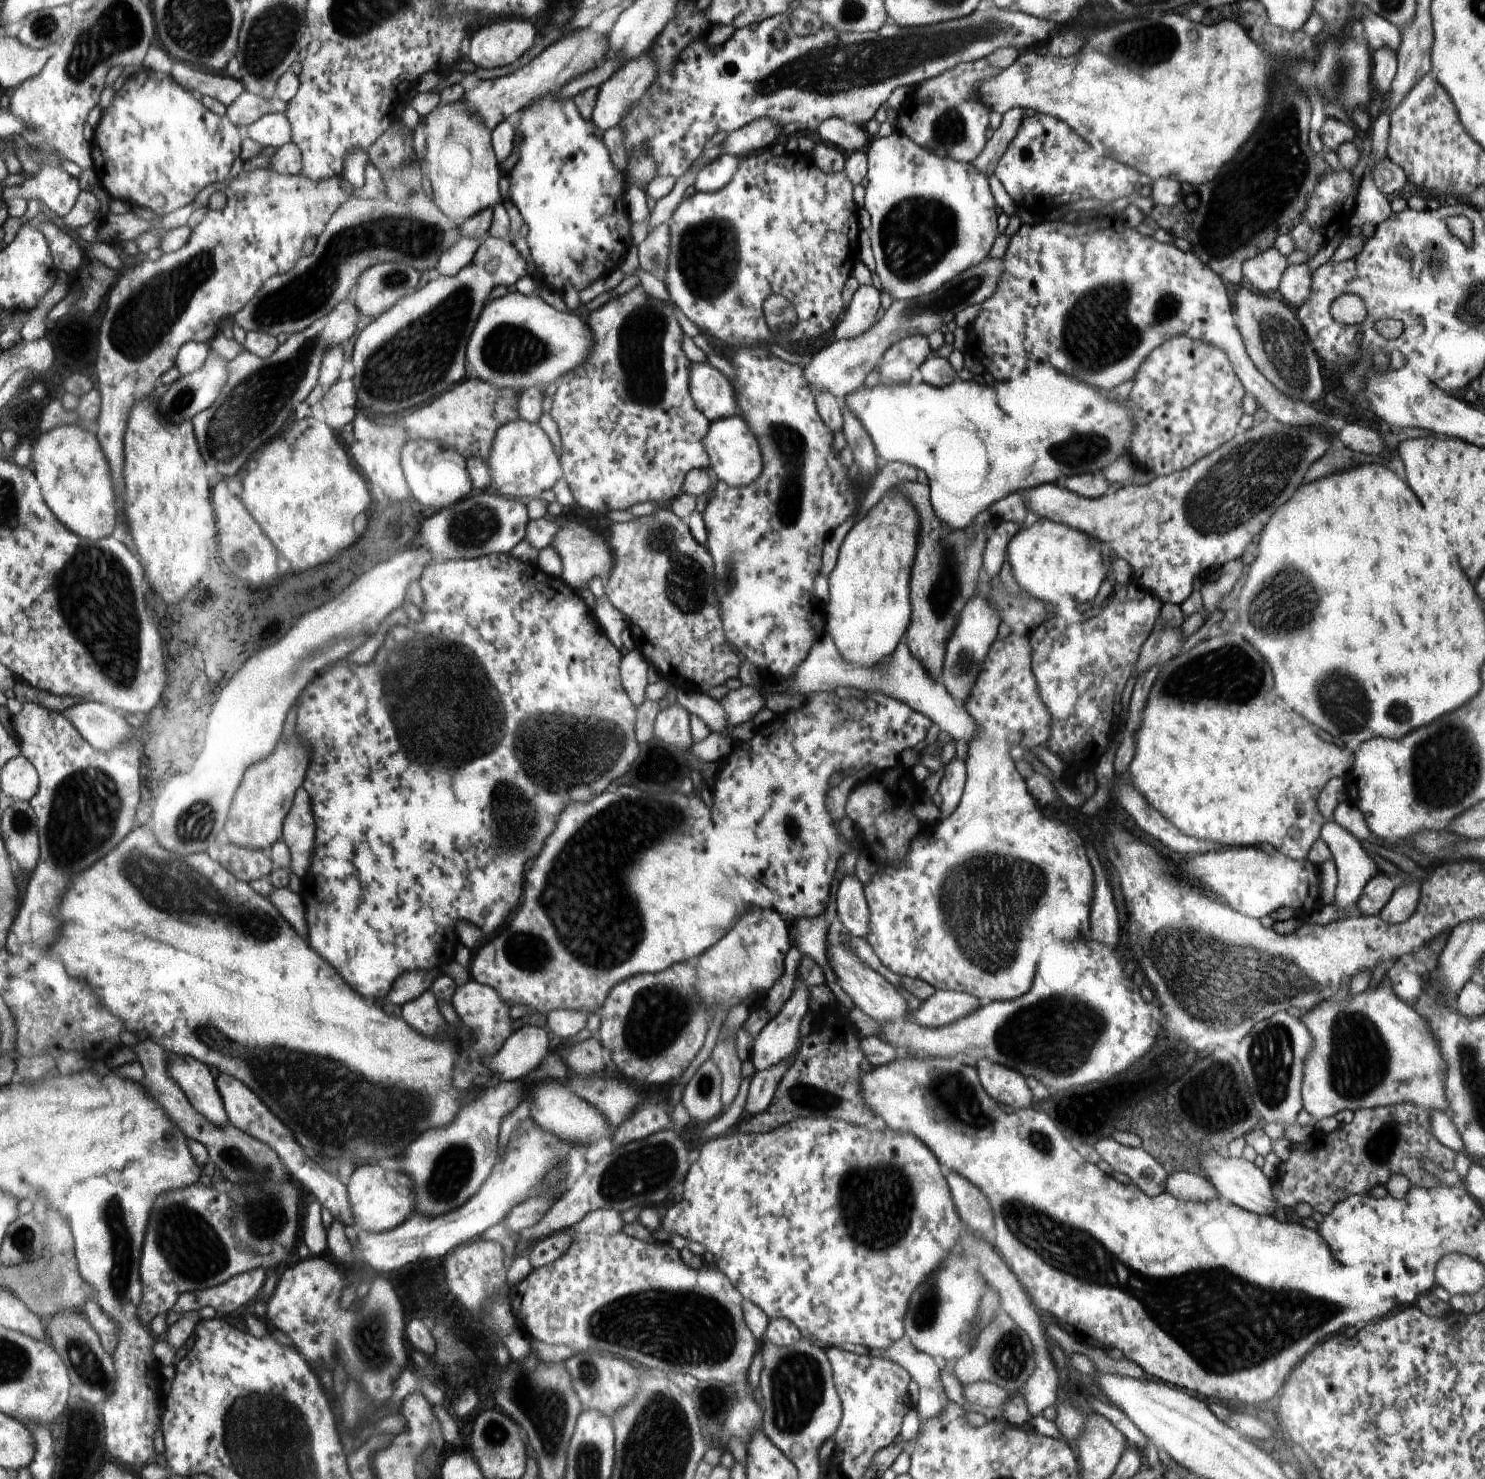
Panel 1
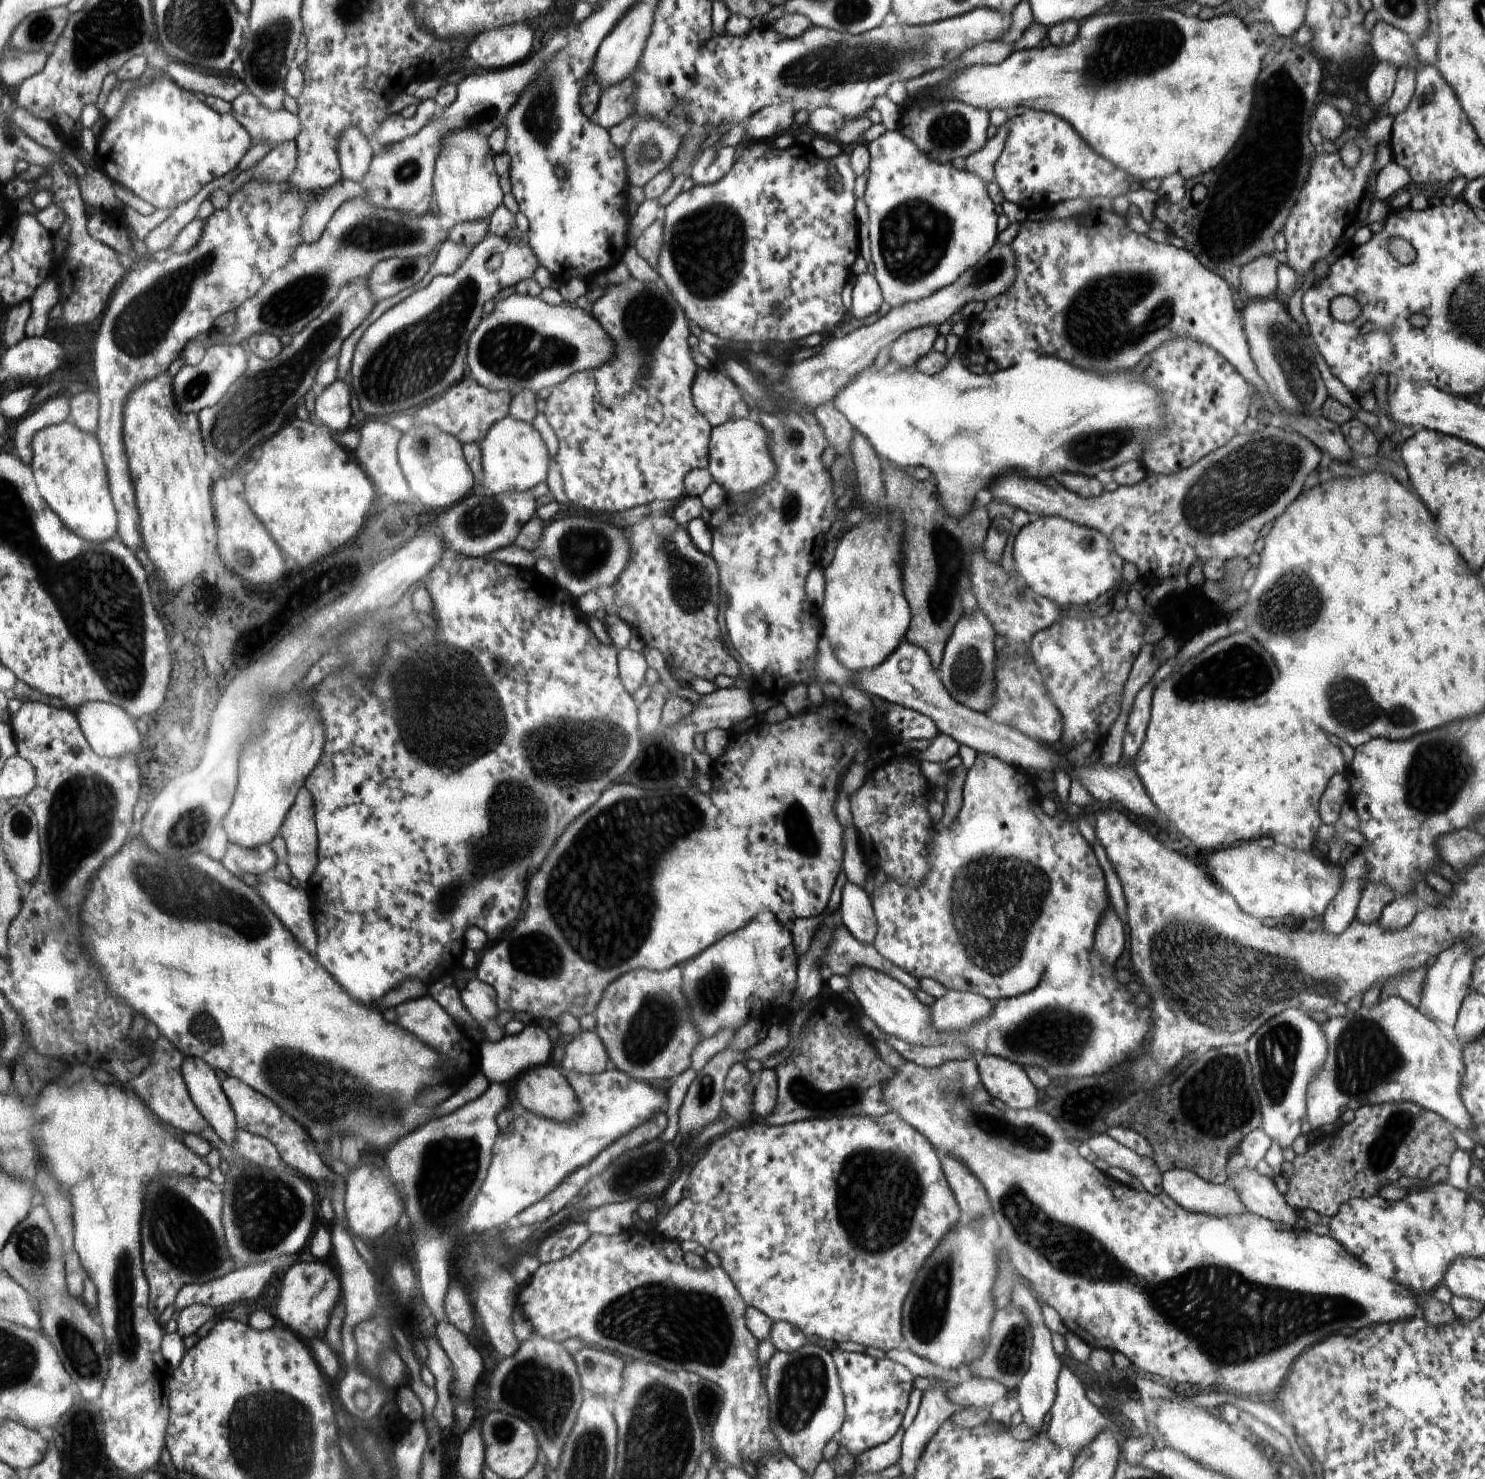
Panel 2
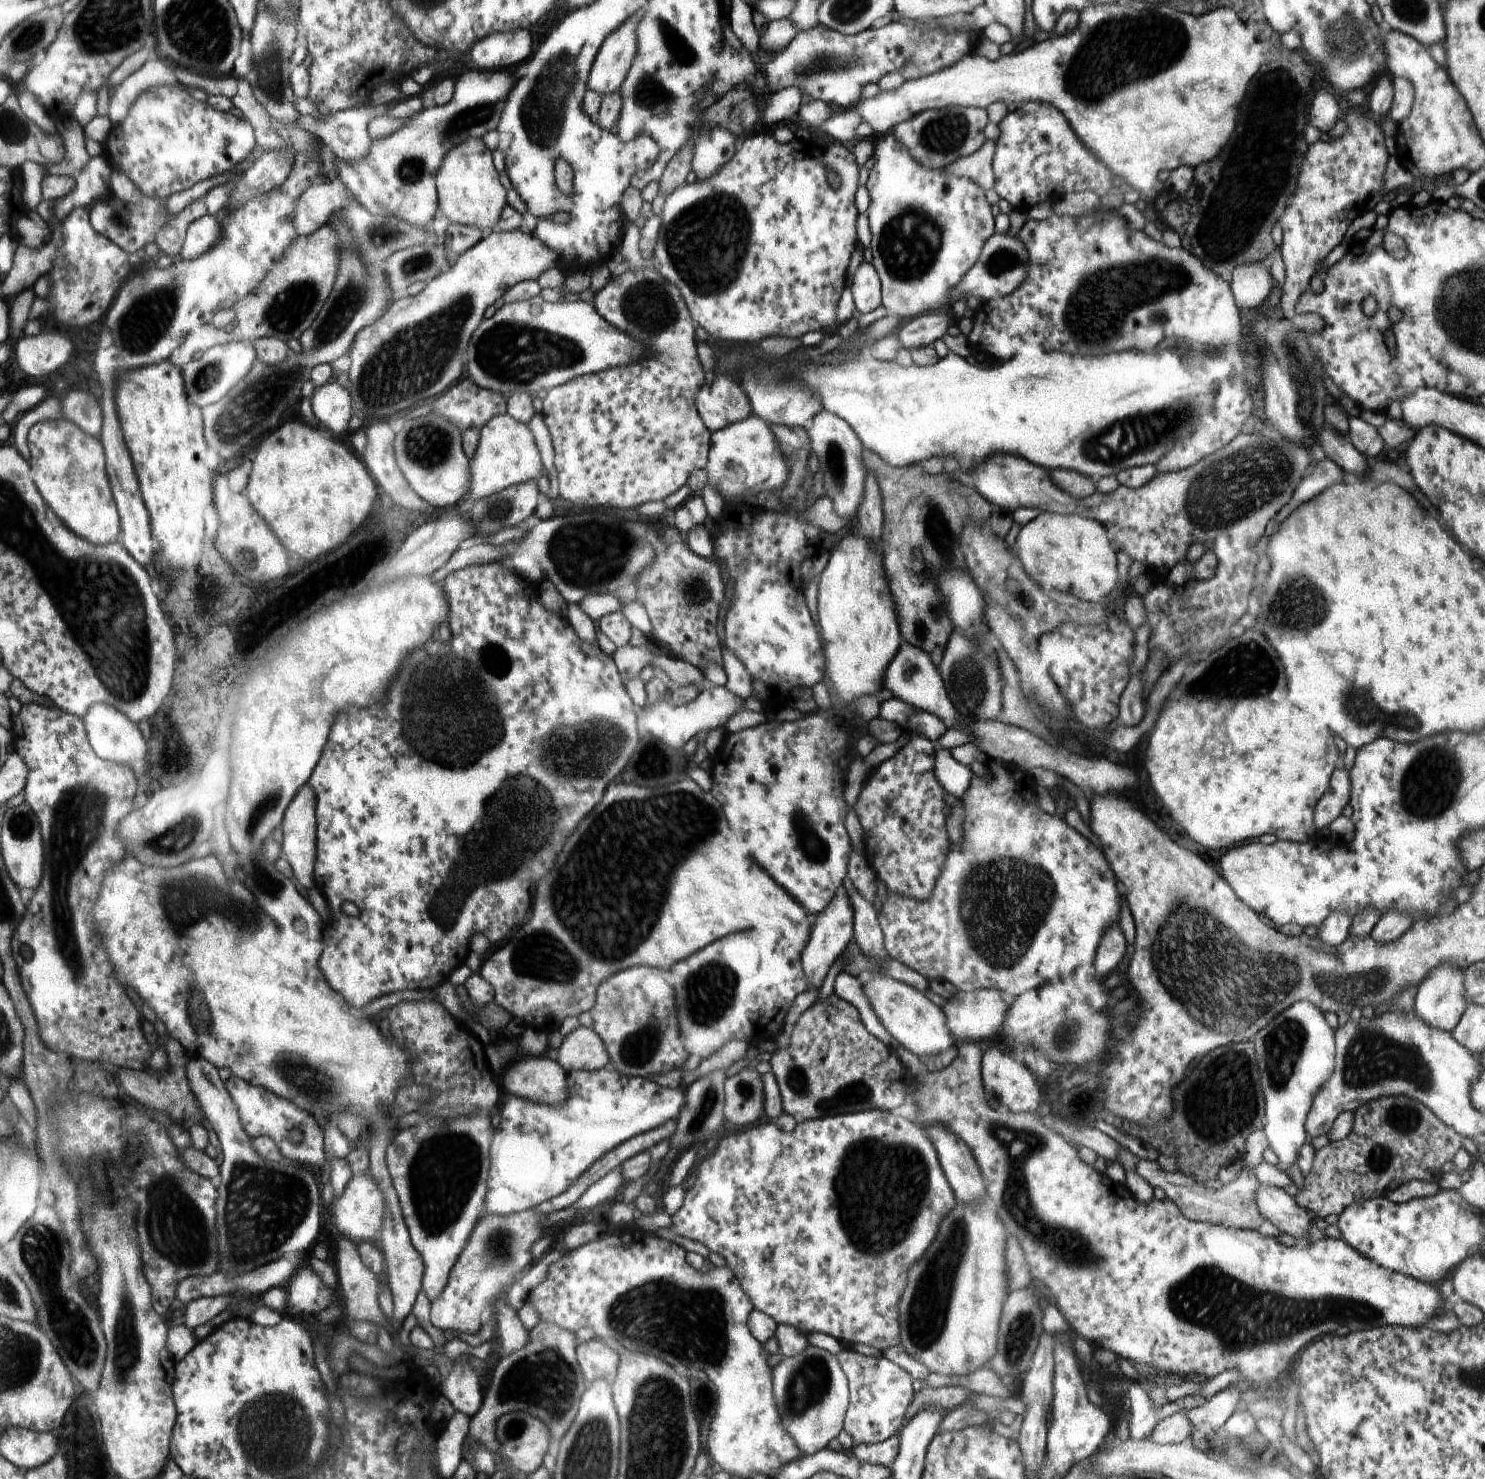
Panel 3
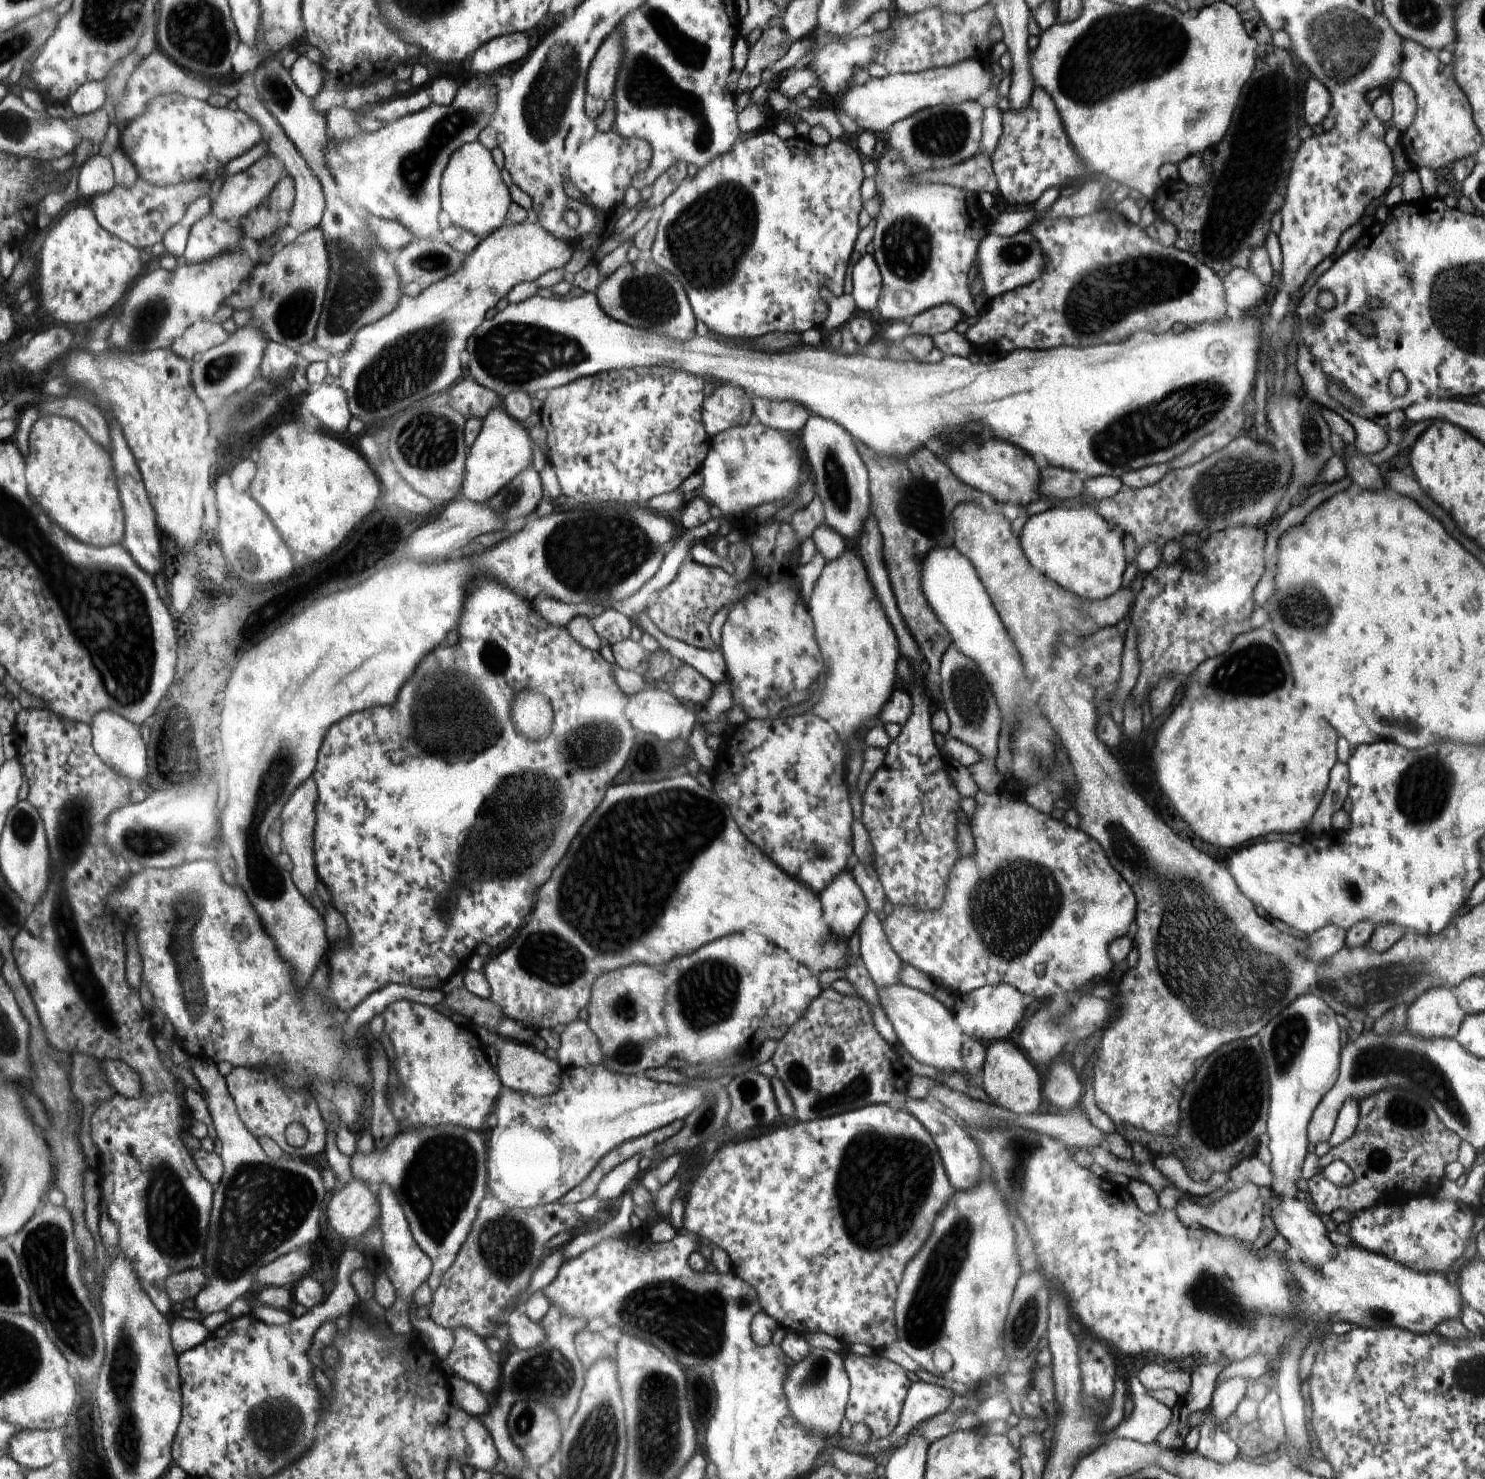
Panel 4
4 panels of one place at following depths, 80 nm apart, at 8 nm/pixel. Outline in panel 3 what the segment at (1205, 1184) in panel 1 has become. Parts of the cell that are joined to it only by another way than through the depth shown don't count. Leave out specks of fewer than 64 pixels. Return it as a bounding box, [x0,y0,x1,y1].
[1137,1129,1269,1229]

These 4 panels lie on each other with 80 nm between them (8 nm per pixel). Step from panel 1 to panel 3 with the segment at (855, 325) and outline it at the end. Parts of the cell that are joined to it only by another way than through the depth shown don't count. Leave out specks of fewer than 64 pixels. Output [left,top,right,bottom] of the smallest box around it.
[850,261,881,315]

